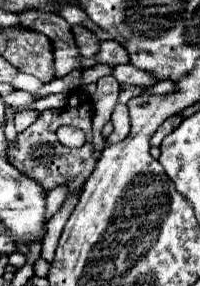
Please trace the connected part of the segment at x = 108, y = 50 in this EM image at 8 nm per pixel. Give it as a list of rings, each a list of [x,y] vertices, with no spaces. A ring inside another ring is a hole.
[[[103,41],[99,53],[101,55],[97,55],[97,59],[101,63],[107,63],[107,65],[123,65],[123,63],[129,63],[129,53],[117,41]]]

